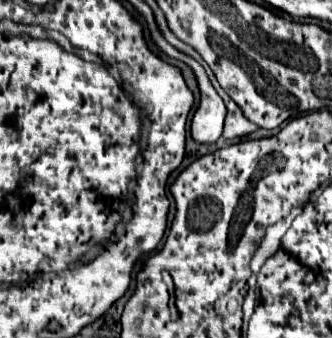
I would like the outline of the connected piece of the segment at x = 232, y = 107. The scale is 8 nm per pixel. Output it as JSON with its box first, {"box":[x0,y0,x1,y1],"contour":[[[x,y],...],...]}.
{"box":[219,90,259,138],"contour":[[[223,90],[223,94],[219,94],[219,96],[221,96],[221,98],[225,100],[225,104],[227,104],[227,118],[225,118],[225,130],[223,130],[223,136],[225,136],[225,138],[241,138],[241,136],[247,136],[247,134],[259,130],[259,126],[253,124],[253,122],[241,112],[241,108],[237,108],[237,104],[225,94],[225,90]]]}

